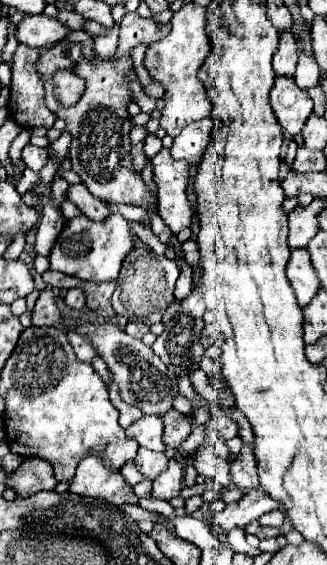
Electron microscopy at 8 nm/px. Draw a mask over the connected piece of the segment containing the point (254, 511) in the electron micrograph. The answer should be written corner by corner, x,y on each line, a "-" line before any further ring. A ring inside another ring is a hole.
249,491
241,497
241,501
227,505
219,515
213,517
215,533
229,533
233,527
245,527
255,519
255,515
263,515
267,511
277,509
279,503
273,501
265,491
-
219,529
219,531
217,531

